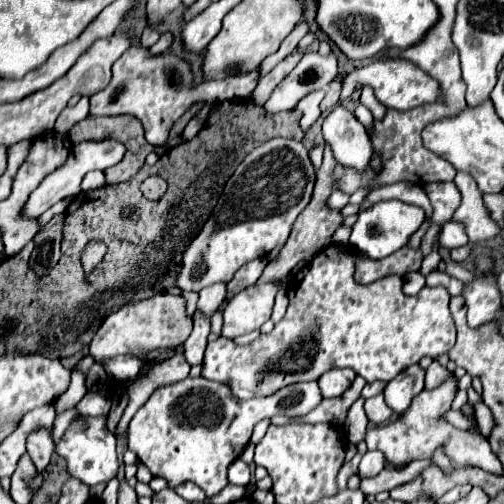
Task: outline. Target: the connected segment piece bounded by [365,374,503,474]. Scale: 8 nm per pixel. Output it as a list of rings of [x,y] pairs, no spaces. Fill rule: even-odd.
[[[453,374],[447,376],[445,382],[441,382],[433,390],[423,390],[417,394],[409,406],[409,410],[399,416],[395,422],[389,422],[387,426],[375,426],[367,432],[367,450],[379,450],[385,456],[385,464],[393,466],[395,470],[405,468],[409,462],[419,458],[433,458],[433,452],[437,448],[443,448],[445,454],[453,464],[459,466],[479,466],[491,474],[503,474],[501,464],[497,464],[497,456],[493,456],[493,450],[489,448],[489,442],[477,434],[461,432],[455,426],[447,424],[443,420],[445,412],[451,410],[451,402],[457,394],[457,378]]]

